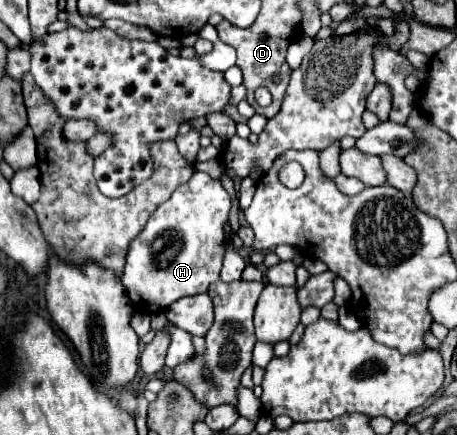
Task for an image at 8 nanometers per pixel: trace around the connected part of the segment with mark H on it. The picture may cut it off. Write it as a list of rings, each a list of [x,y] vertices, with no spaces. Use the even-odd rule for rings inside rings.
[[[195,171],[185,185],[175,189],[169,201],[157,207],[141,235],[129,245],[121,273],[123,287],[135,309],[141,307],[145,313],[159,313],[181,297],[207,293],[207,287],[219,281],[229,211],[229,193],[219,179],[211,179],[201,171]],[[157,239],[163,241],[163,247],[157,245]]]

